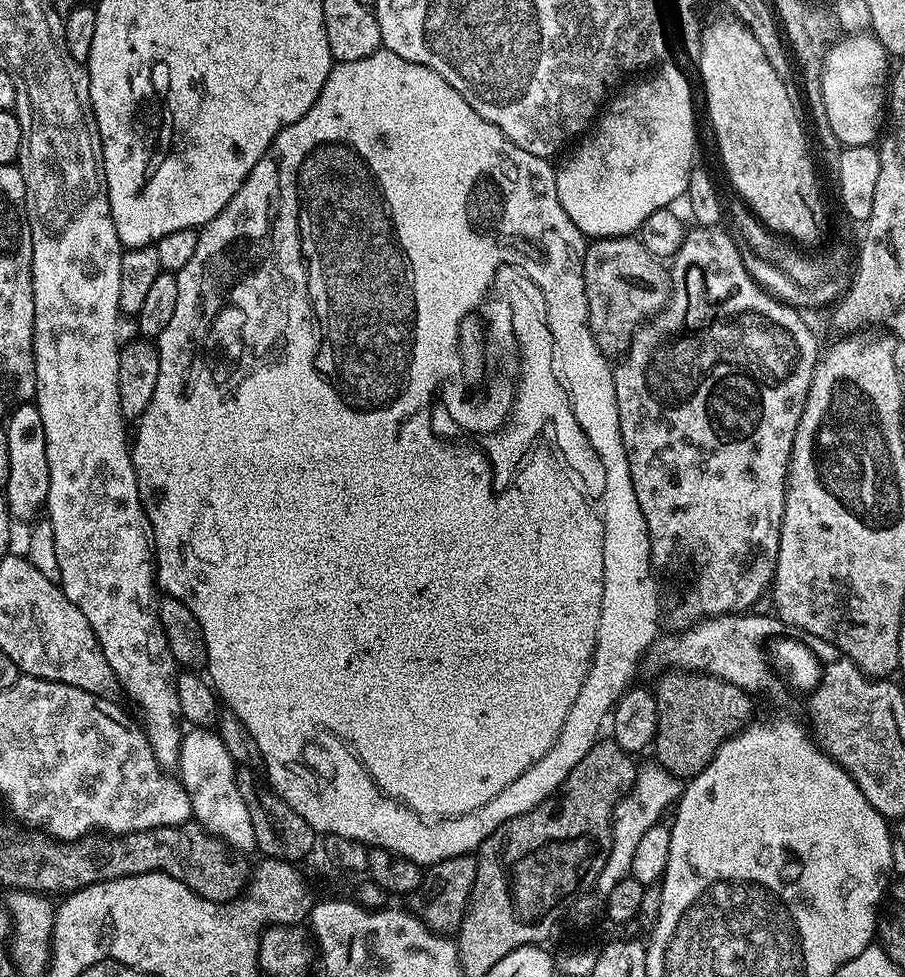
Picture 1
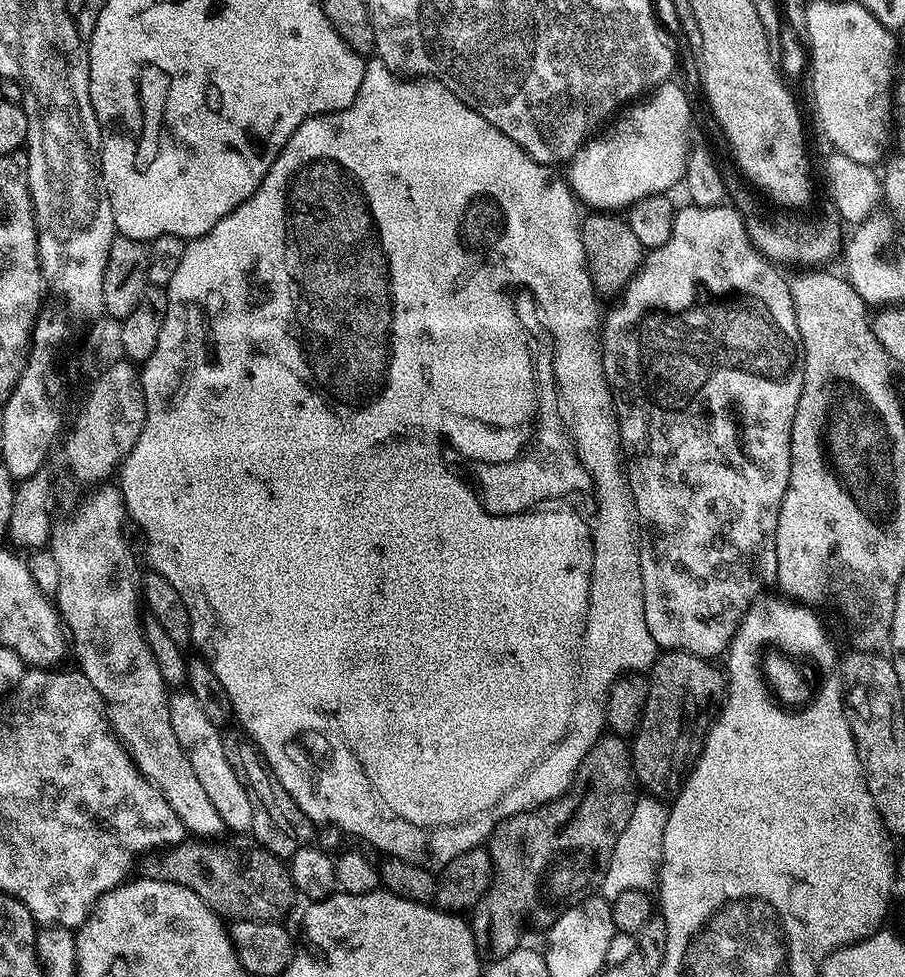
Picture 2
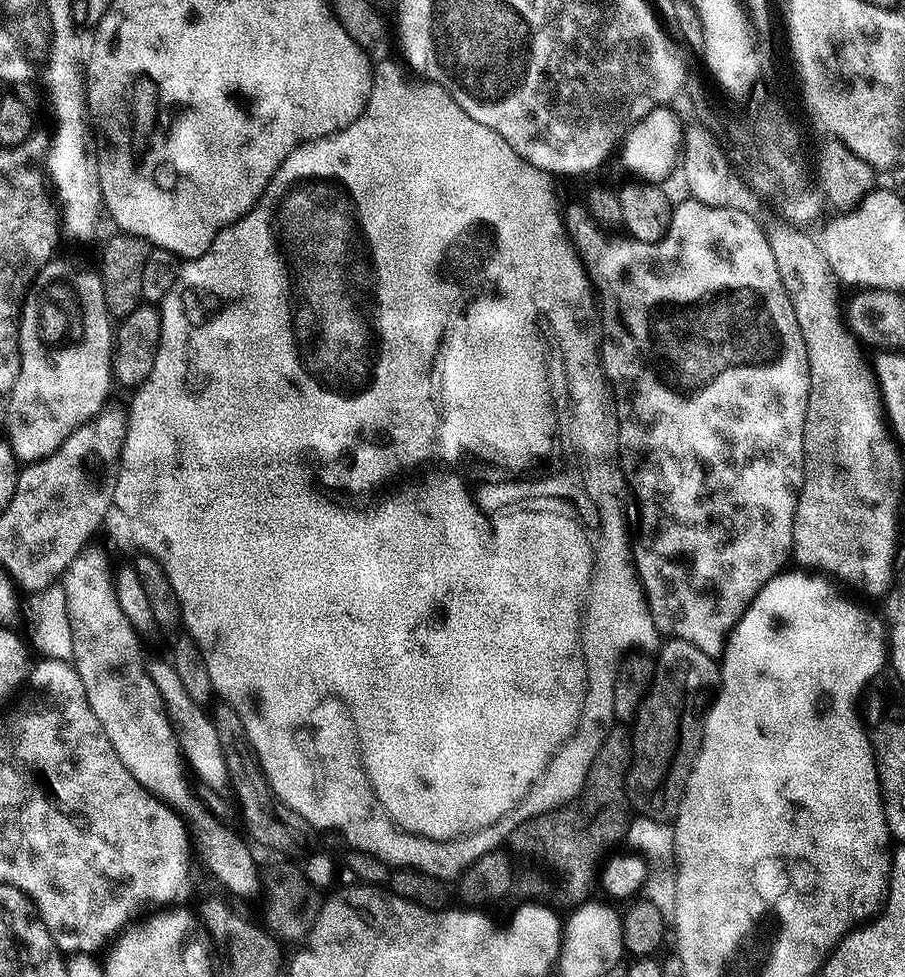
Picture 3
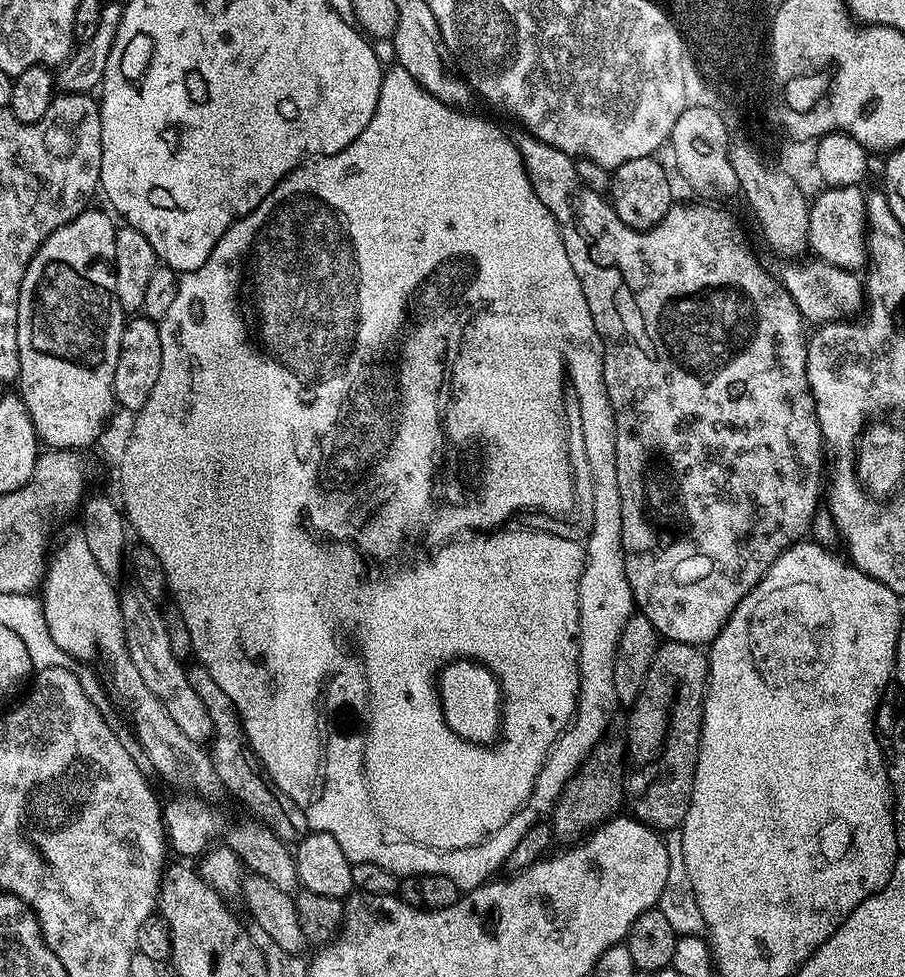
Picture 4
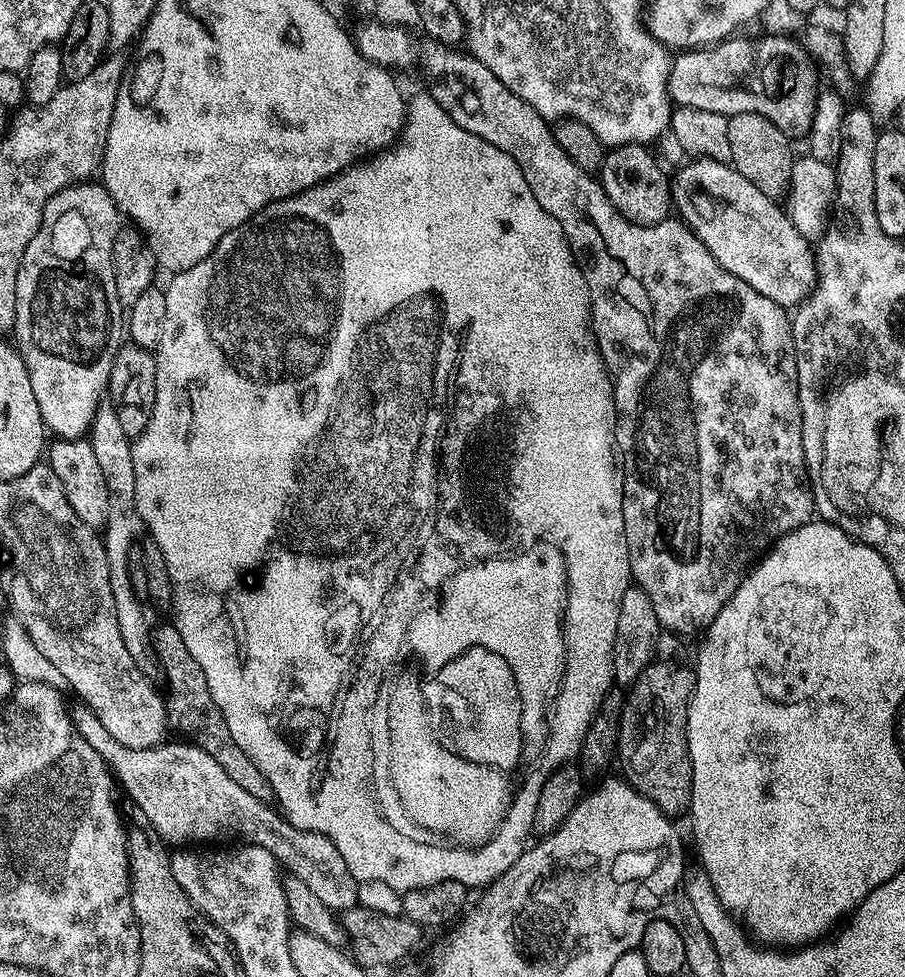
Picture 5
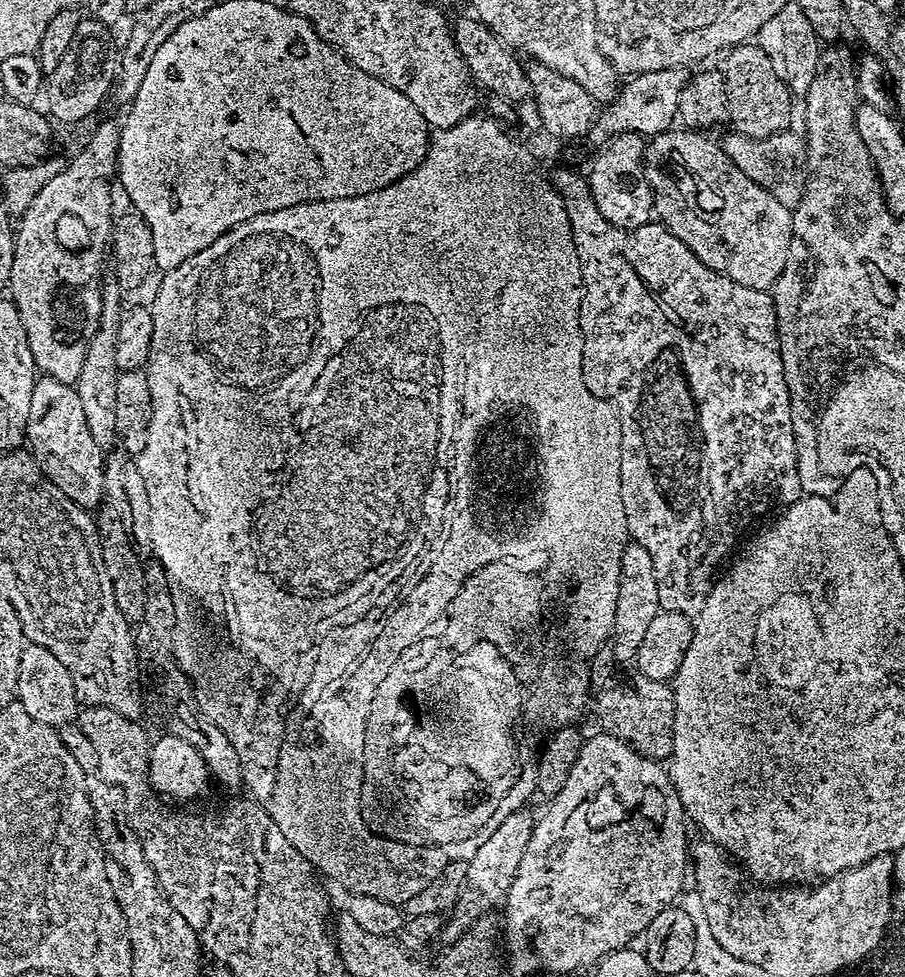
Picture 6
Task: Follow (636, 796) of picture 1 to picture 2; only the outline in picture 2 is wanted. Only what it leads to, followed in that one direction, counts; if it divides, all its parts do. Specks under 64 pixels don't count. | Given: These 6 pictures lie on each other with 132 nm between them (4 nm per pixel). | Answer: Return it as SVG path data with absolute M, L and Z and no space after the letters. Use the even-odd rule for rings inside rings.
M644 794L637 799L634 810L630 810L630 822L626 830L618 834L614 854L610 854L610 866L602 881L603 899L611 902L622 894L622 890L648 890L657 883L660 859L664 856L664 831L668 821L669 805L663 799Z

